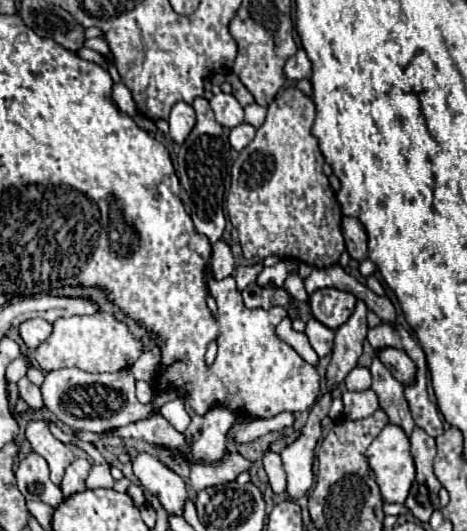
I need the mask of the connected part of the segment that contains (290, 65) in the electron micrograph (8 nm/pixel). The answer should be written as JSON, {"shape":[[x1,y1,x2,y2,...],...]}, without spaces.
{"shape":[[298,49,298,53,294,57,290,57,284,65,284,75,290,81,298,81,298,79,308,79,310,77,310,61,304,53,304,49]]}

